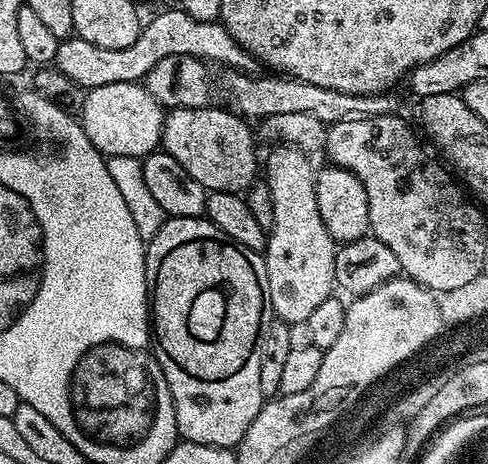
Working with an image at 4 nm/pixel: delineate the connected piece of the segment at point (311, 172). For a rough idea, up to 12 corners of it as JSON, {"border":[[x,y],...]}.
{"border":[[308,155],[263,160],[269,308],[304,325],[335,292],[338,245]]}

